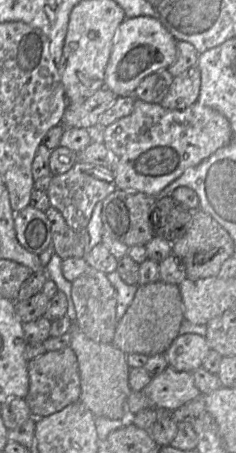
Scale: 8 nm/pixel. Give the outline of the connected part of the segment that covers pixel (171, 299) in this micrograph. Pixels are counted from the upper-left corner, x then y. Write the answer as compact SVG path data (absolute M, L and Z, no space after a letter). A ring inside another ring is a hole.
M162 281L138 285L131 304L117 322L111 344L125 354L137 353L150 357L165 353L179 335L183 320L183 302L178 285Z

